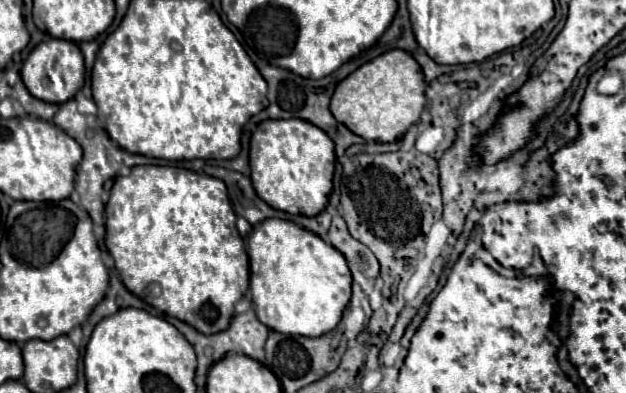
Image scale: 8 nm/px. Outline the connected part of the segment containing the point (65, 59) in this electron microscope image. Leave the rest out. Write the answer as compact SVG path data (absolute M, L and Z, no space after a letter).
M54 39L42 41L32 49L28 59L22 65L22 81L26 89L40 101L48 103L64 103L76 95L76 91L84 83L84 57L80 47L74 41Z

